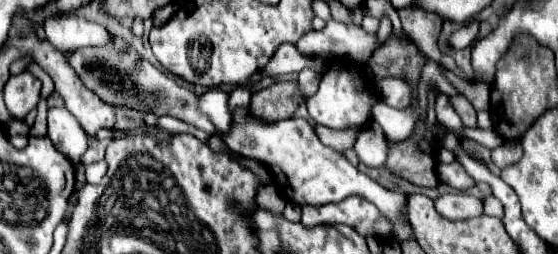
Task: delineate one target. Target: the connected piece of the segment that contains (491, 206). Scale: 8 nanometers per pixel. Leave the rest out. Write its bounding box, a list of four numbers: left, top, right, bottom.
[485,197,503,219]

